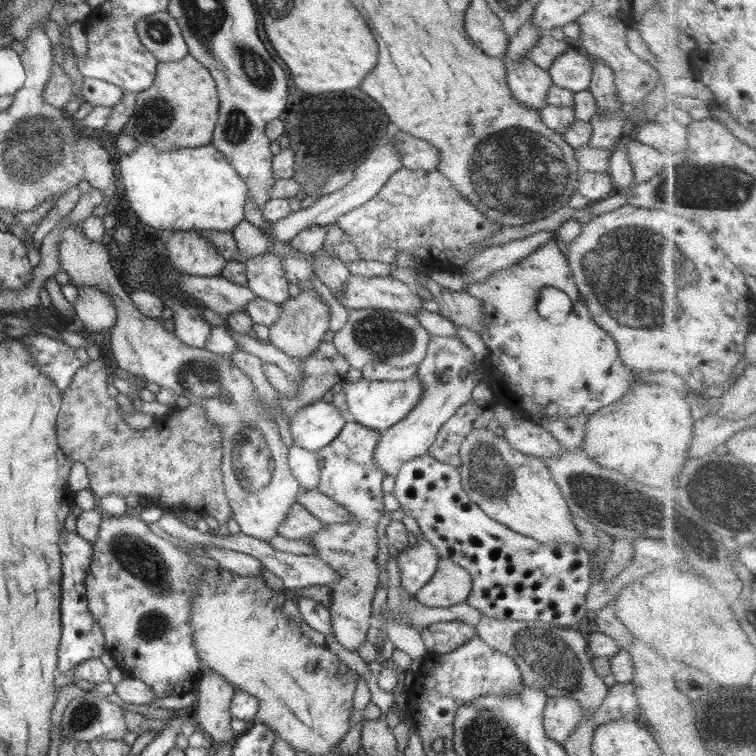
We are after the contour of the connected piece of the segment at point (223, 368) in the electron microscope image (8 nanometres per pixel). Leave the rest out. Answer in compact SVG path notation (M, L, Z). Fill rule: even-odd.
M81 222L66 225L60 232L61 270L70 276L71 284L94 286L104 290L114 302L117 322L110 331L110 349L118 367L130 375L156 382L160 388L172 388L178 395L204 407L208 419L220 425L222 448L219 449L221 487L229 500L233 518L241 533L266 543L278 535L278 528L297 502L297 478L288 466L289 447L282 441L278 425L270 416L250 377L228 358L206 348L186 346L159 319L139 312L128 291L118 280L109 250L101 241L84 237Z

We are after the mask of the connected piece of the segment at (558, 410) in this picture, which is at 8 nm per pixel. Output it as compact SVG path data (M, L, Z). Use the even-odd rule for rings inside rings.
M555 238L548 239L546 244L536 248L520 262L493 272L485 281L466 282L464 290L482 301L487 320L484 332L480 332L480 337L488 349L483 363L483 369L486 371L484 382L488 382L499 403L504 403L514 410L524 410L529 415L528 419L537 425L542 426L542 421L546 419L591 415L620 400L637 381L644 378L624 366L614 338L597 326L590 317L587 303L578 290L569 262ZM543 287L557 288L571 298L573 303L570 322L552 326L536 312L536 303Z

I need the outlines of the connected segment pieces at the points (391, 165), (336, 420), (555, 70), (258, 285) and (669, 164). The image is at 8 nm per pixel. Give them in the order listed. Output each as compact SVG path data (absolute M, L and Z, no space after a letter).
M388 142L388 144L384 144L384 146L376 148L376 150L372 150L372 154L368 156L368 160L362 162L362 164L356 168L354 179L348 183L347 186L330 194L321 195L311 206L302 208L297 212L292 211L292 213L286 215L286 217L270 223L270 226L268 226L268 234L270 234L272 239L274 238L274 240L278 240L278 242L286 243L308 226L318 224L318 226L326 227L328 224L337 224L338 218L340 218L342 214L348 214L351 210L356 210L356 208L374 198L375 194L378 194L378 191L386 185L386 182L402 168L402 159L400 159L396 147Z
M324 399L298 408L296 414L289 419L294 445L309 451L328 446L338 436L342 426L349 421L346 419L347 413L333 401L326 402Z
M571 47L565 54L556 58L547 72L554 85L572 93L583 92L589 88L593 62L585 52Z
M266 252L245 261L246 286L260 298L282 304L290 298L282 257Z
M632 138L625 140L628 160L634 172L633 184L638 185L655 178L662 170L673 168L680 164L680 154L662 154L651 146L642 144Z

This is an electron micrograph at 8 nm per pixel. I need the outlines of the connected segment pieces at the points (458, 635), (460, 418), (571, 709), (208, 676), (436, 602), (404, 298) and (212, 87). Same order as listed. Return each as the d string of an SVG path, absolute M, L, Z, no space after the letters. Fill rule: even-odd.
M435 622L420 629L422 641L430 653L447 654L468 642L476 629L464 622Z
M470 399L442 425L428 453L440 462L459 467L462 462L460 445L462 445L464 437L472 429L487 427L493 417L493 407L482 406L480 403L476 403L474 399Z
M568 696L548 697L543 726L548 738L562 744L574 732L582 718L580 702Z
M201 671L197 682L198 695L195 700L193 718L201 728L210 734L215 747L232 743L237 735L232 730L230 714L232 697L237 693L236 687L230 685L216 671Z
M441 558L433 578L414 596L428 608L444 608L466 602L472 591L471 575L448 558Z
M350 275L346 280L344 292L336 296L347 311L374 308L410 315L416 315L424 309L420 298L413 287L390 275L383 277Z
M186 56L177 62L159 62L152 86L137 94L134 113L124 126L124 132L134 136L138 143L154 145L160 151L201 147L211 144L218 118L219 97L214 78L196 58Z

